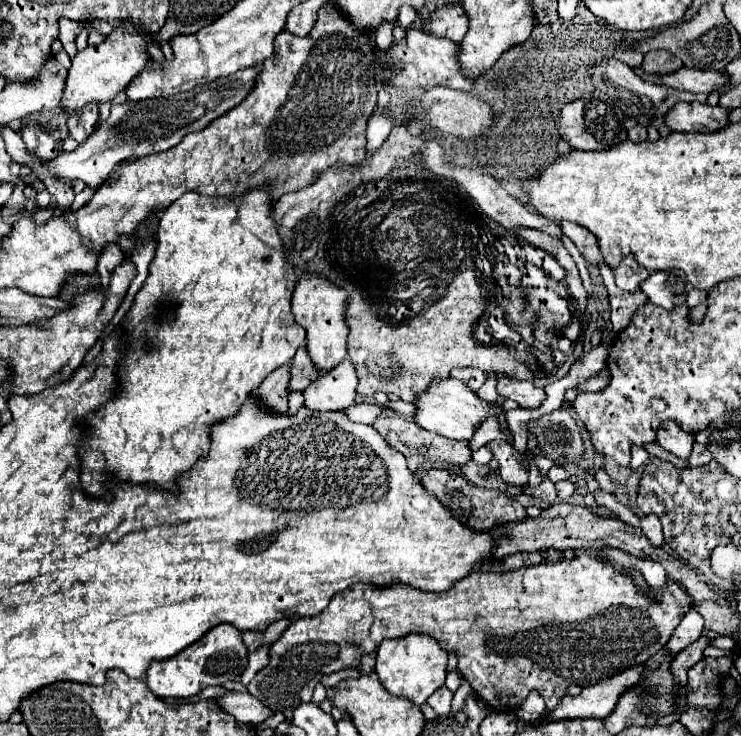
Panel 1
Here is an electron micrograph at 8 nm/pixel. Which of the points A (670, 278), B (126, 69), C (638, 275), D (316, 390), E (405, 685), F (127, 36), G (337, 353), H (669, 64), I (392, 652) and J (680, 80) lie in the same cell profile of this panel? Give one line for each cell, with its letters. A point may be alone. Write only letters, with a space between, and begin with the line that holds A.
A
B F
C
D
E I
G
H
J

